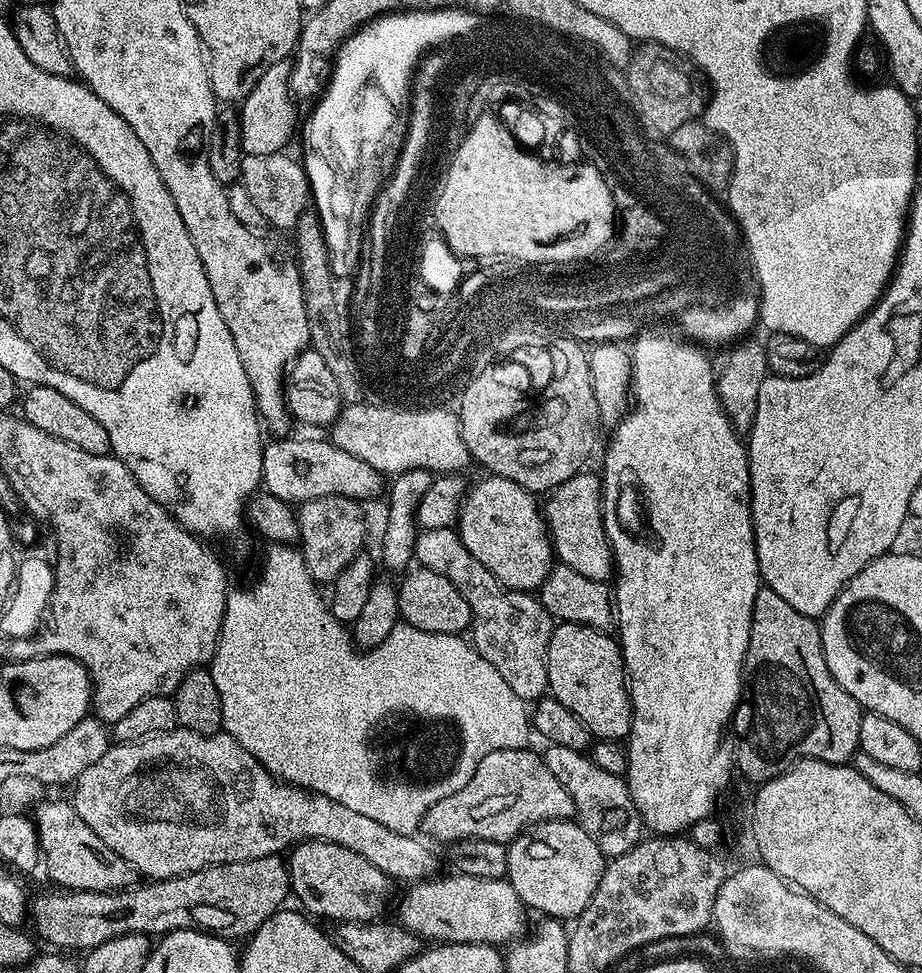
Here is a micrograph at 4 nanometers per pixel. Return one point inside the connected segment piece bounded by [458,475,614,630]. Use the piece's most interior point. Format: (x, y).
(500, 525)

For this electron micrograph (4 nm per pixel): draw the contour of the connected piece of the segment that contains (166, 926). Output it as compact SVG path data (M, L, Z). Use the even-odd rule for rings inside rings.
M277 855L209 865L197 872L149 884L152 885L111 893L52 890L56 892L31 901L30 920L56 950L91 950L115 936L127 934L160 936L189 927L191 918L197 927L208 932L246 936L279 911L284 898L290 894L287 865Z

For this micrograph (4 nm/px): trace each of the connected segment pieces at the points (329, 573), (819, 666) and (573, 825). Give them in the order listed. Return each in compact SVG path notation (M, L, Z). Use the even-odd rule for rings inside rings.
M329 496L318 500L305 500L299 505L299 547L304 566L313 581L335 581L337 576L355 556L361 555L364 544L364 512L359 503L345 496ZM304 547L304 548L303 548Z
M762 586L754 598L750 642L748 643L746 658L744 659L740 702L736 705L736 711L732 713L730 725L731 731L734 733L734 764L738 769L739 775L741 772L746 779L753 780L753 785L759 786L765 784L767 780L773 780L778 774L785 772L797 760L821 760L831 764L848 764L860 747L861 715L860 703L854 698L850 698L850 694L846 694L846 690L842 690L842 686L838 686L838 682L830 674L830 666L826 666L826 658L822 650L822 638L820 637L820 624L813 617L806 614L798 614L798 610L794 610L794 606L790 606L790 602L786 602L786 598L781 598L780 595L774 594L772 588Z
M549 818L533 823L527 830L521 832L507 845L508 850L508 874L506 879L514 886L514 890L518 894L518 898L524 903L525 909L532 910L537 908L538 911L544 912L545 917L555 918L561 922L571 921L573 918L582 914L582 910L588 906L590 898L594 894L594 890L598 890L598 882L602 878L604 873L604 866L606 863L606 857L600 847L594 842L594 838L590 838L590 834L586 834L584 827L578 823L575 819L569 818L569 820L556 820L556 818Z

